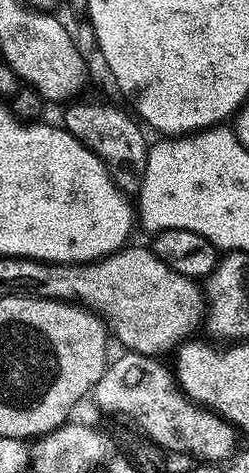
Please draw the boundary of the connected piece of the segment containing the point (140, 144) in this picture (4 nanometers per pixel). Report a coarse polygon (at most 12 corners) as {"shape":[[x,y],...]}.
{"shape":[[72,99],[62,127],[138,189],[149,140],[126,107]]}

